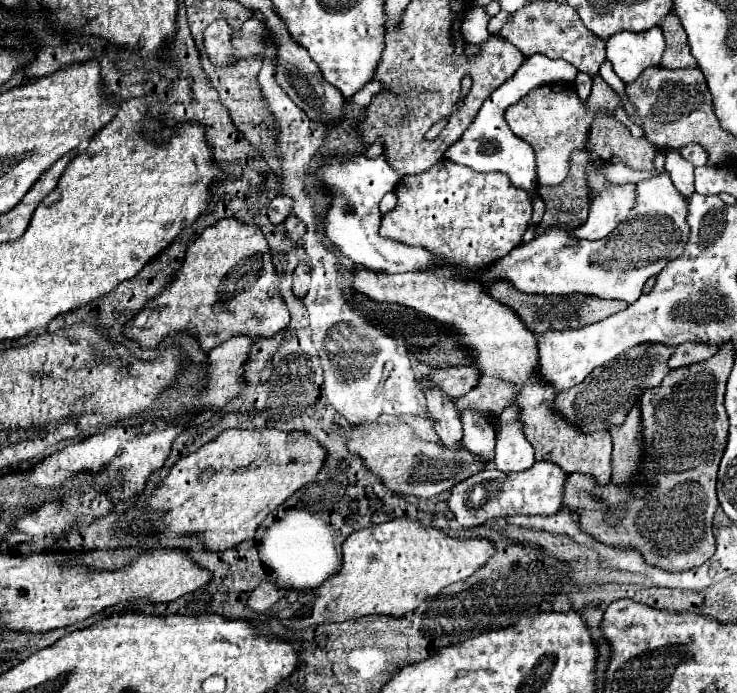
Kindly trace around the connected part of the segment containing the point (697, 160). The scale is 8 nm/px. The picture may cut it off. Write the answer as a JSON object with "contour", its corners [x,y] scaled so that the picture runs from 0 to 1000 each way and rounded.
{"contour":[[[938,206],[938,209],[927,212],[927,215],[921,215],[921,221],[924,221],[927,229],[938,232],[943,241],[959,235],[959,221],[957,221],[957,218],[951,215],[951,209],[946,209],[946,206]]]}

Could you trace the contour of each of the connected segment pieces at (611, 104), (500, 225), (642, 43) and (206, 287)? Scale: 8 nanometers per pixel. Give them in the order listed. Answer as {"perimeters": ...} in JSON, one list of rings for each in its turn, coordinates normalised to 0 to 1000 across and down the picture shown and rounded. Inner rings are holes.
{"perimeters":[[[[807,111],[805,131],[791,152],[783,140],[783,131],[775,123],[737,123],[720,128],[704,149],[693,152],[685,163],[685,172],[693,183],[693,189],[718,206],[726,218],[726,235],[729,235],[729,258],[734,267],[758,267],[772,250],[772,224],[780,215],[791,215],[796,203],[796,189],[813,160],[821,160],[832,169],[834,157],[840,154],[840,137],[815,114]]],[[[598,229],[577,250],[547,255],[536,278],[539,296],[520,310],[514,336],[604,371],[615,385],[585,391],[593,400],[647,400],[658,380],[669,380],[704,354],[723,307],[720,281],[726,281],[726,276],[699,273],[682,250],[647,250],[609,229]]],[[[897,40],[870,48],[845,48],[845,59],[824,59],[824,85],[845,120],[859,120],[878,97],[894,94],[902,72]]],[[[319,313],[281,328],[273,342],[256,354],[243,394],[237,394],[235,405],[199,437],[197,449],[202,455],[194,472],[170,472],[164,478],[167,486],[183,492],[191,504],[210,504],[227,483],[248,478],[262,483],[281,509],[313,486],[332,483],[341,489],[365,489],[392,469],[392,449],[379,426],[379,400],[370,385],[365,354],[343,322],[327,322]]]]}

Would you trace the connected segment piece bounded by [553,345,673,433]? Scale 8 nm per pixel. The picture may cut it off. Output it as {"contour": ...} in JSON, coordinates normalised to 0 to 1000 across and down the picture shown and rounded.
{"contour":[[[864,498],[843,515],[837,515],[834,521],[829,521],[824,530],[802,535],[802,541],[791,553],[775,558],[772,564],[756,567],[750,590],[794,625],[826,619],[829,613],[843,613],[856,584],[862,584],[870,576],[875,561],[897,556],[900,544],[908,538],[905,518],[910,515],[910,509],[913,501],[905,498]]]}

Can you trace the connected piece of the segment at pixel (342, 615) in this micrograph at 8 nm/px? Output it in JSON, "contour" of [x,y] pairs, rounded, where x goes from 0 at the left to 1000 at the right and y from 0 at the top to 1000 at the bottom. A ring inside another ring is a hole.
{"contour":[[[533,749],[474,772],[465,784],[465,815],[460,827],[433,847],[422,853],[395,853],[357,838],[341,853],[335,876],[351,887],[381,893],[387,908],[395,911],[411,911],[433,899],[465,899],[493,887],[547,890],[607,844],[634,835],[653,821],[669,798],[669,784],[661,778],[623,781],[596,763],[574,760],[563,749]]]}

